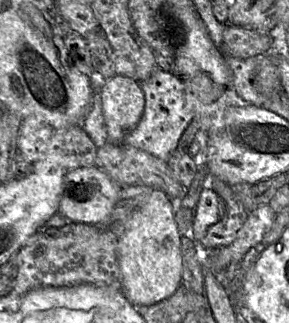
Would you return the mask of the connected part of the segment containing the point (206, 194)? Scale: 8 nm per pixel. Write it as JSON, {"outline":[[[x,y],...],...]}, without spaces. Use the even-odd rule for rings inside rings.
{"outline":[[[205,186],[199,195],[194,220],[190,227],[190,238],[197,244],[207,229],[220,219],[220,197],[210,187]]]}

